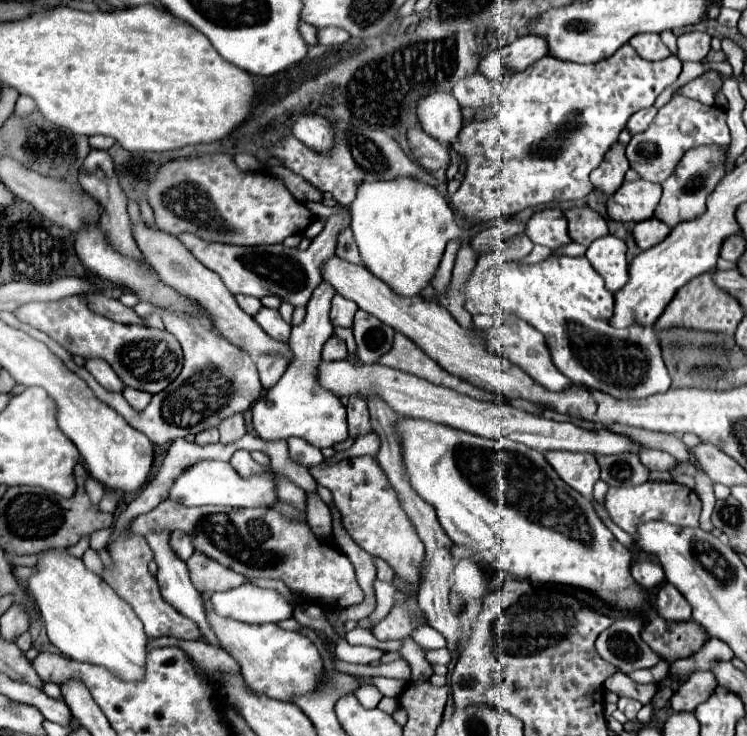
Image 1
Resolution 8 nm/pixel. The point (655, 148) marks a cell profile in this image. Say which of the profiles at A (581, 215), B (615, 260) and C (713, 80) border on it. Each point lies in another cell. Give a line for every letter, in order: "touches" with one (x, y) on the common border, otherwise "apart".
A: apart
B: apart
C: touches (694, 99)

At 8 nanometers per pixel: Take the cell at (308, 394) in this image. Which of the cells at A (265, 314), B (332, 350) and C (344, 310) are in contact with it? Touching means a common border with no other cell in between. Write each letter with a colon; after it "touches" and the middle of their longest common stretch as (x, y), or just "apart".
A: touches (289, 333)
B: touches (323, 345)
C: touches (329, 310)

